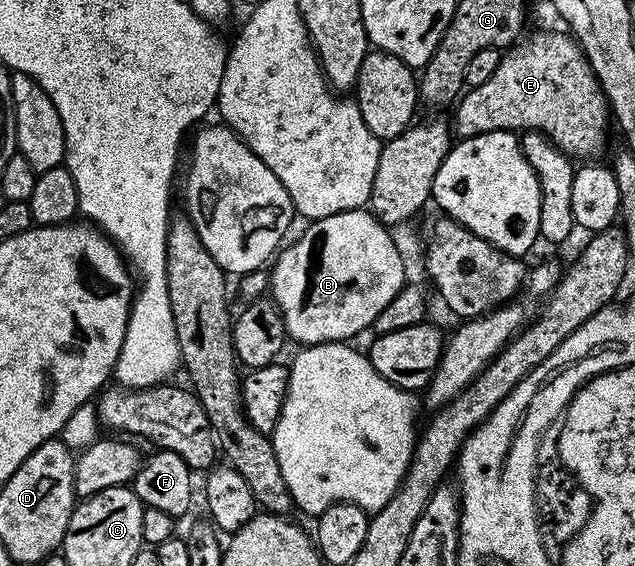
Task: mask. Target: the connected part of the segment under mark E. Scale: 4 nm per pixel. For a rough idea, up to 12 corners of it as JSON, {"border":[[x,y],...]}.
{"border":[[569,32],[534,33],[461,94],[459,138],[606,149],[610,106]]}

